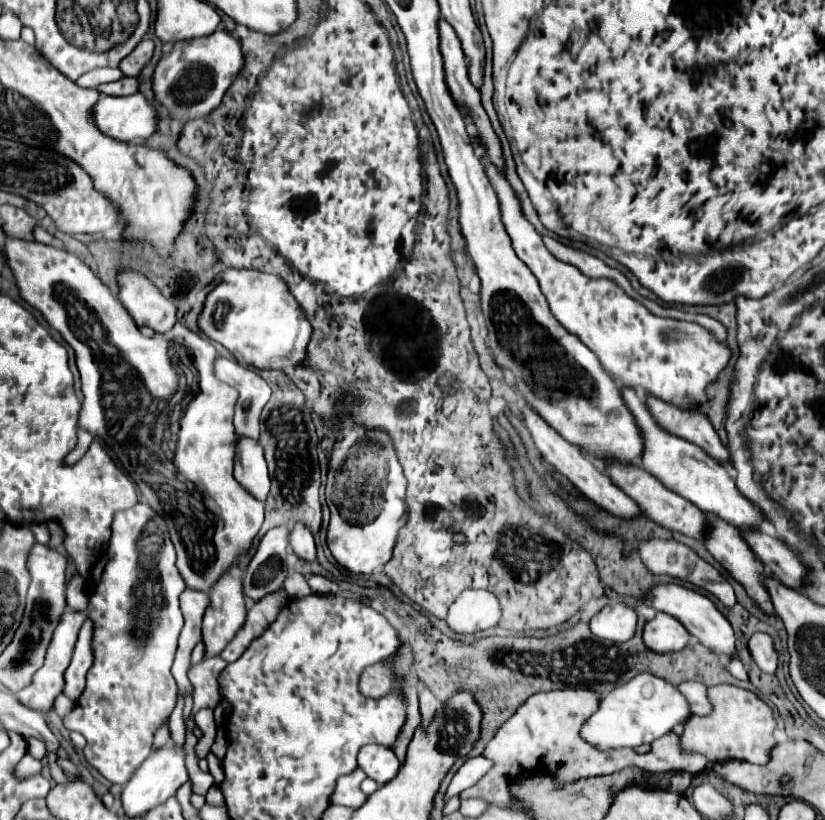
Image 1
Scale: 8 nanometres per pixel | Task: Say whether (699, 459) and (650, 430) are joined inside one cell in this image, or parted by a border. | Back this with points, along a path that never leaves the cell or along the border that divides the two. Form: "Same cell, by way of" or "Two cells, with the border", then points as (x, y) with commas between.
Same cell, by way of (698, 454), (669, 448)

